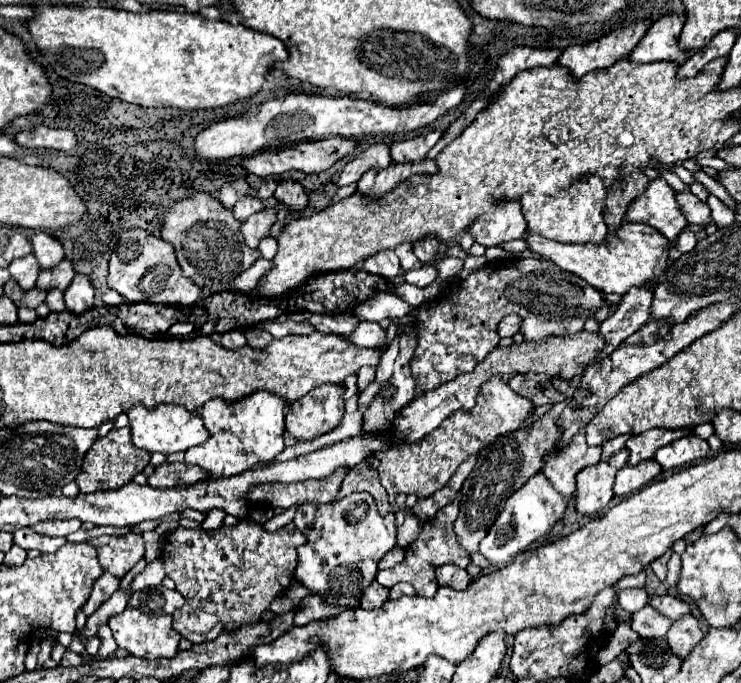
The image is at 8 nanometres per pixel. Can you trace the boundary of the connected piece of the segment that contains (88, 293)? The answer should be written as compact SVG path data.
M77 274L71 282L71 286L65 290L67 310L73 314L79 314L79 312L85 312L87 308L91 308L93 302L95 302L95 290L93 290L89 278L83 274Z

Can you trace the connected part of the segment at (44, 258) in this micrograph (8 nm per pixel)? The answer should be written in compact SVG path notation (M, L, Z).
M37 232L31 238L33 244L33 254L37 258L37 262L41 264L43 270L53 268L55 264L59 264L65 256L63 256L63 246L59 240L55 240L51 234L47 232Z

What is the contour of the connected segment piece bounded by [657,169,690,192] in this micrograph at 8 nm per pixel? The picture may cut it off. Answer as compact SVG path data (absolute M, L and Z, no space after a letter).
M658 169L657 174L659 177L665 179L669 186L671 186L676 192L690 191L689 185L683 183L681 179L679 179L679 177L671 171L660 171Z

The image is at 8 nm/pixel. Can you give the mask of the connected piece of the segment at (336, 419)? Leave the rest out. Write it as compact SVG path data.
M321 384L291 404L285 416L285 430L295 440L315 440L337 428L343 414L343 388L335 384Z

